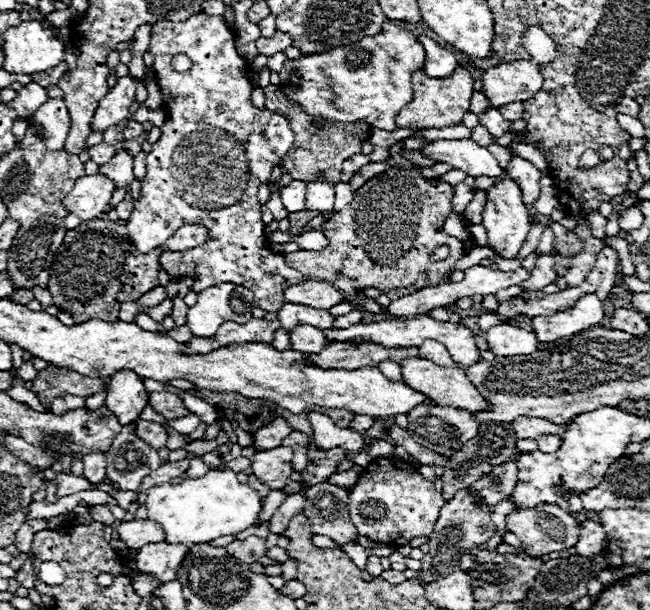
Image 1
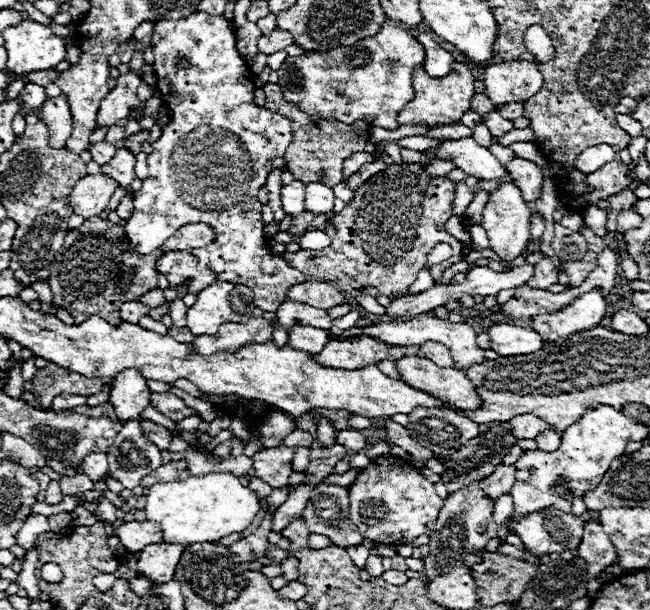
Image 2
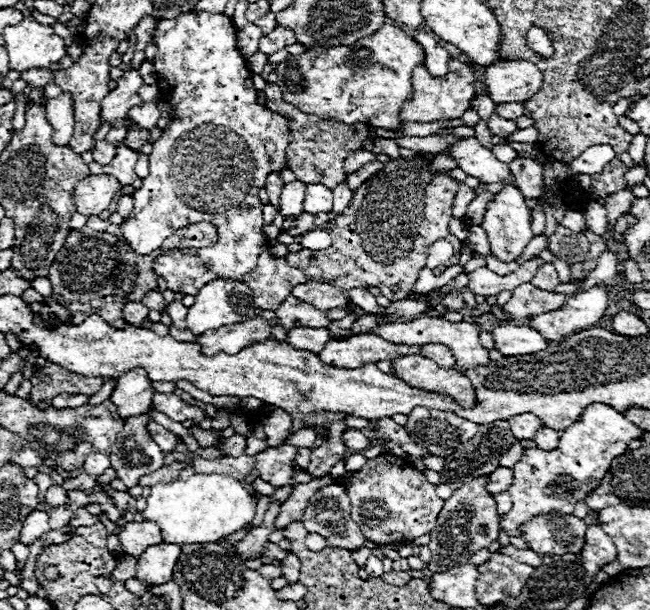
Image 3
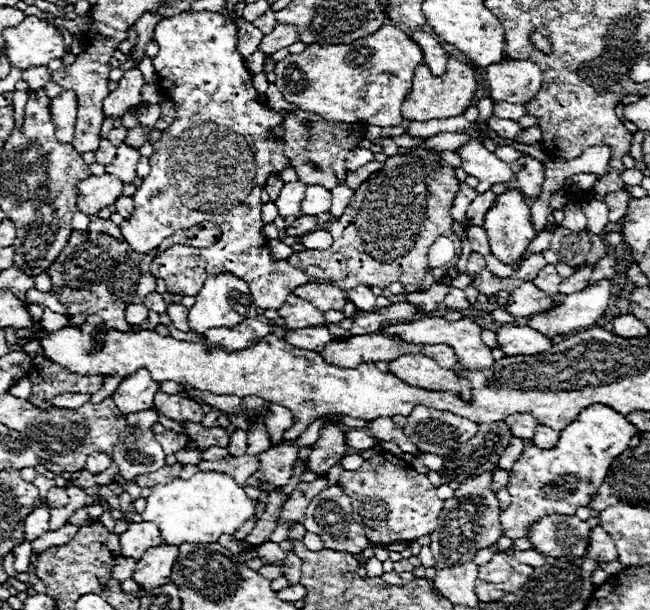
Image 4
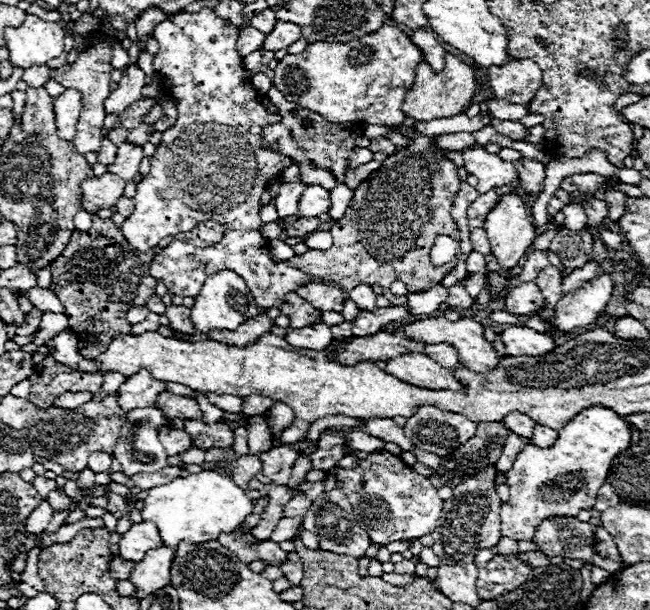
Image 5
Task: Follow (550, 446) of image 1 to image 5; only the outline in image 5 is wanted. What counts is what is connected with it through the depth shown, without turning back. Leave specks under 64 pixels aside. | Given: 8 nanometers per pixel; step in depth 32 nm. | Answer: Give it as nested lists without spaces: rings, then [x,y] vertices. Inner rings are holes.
[[[536,424],[536,426],[534,426],[534,434],[532,434],[532,444],[540,446],[540,448],[542,448],[542,446],[548,448],[548,446],[552,446],[552,444],[556,442],[556,436],[558,436],[556,430],[552,430],[552,428],[548,428],[548,426]]]

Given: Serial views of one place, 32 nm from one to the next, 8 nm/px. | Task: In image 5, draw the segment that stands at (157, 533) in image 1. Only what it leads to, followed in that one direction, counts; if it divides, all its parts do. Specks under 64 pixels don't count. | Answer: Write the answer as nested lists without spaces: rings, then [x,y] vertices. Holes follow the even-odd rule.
[[[140,522],[132,524],[128,532],[120,538],[120,558],[140,562],[148,550],[160,548],[162,540],[158,536],[158,528],[152,522]]]

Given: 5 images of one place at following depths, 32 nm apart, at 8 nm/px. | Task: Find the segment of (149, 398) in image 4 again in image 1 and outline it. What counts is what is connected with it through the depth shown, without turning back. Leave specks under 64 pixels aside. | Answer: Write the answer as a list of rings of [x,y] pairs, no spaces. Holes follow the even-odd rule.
[[[132,370],[116,372],[106,388],[106,406],[116,412],[122,426],[128,424],[128,420],[138,420],[140,412],[148,406],[148,390],[142,378]]]

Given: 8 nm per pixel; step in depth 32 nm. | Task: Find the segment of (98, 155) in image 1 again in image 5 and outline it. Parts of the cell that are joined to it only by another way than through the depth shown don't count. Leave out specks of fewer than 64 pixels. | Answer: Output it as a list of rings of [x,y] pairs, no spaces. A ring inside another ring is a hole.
[[[104,136],[102,148],[100,148],[100,152],[98,152],[98,162],[104,164],[104,166],[108,166],[108,164],[114,162],[114,158],[116,158],[116,144],[112,144],[110,138]]]

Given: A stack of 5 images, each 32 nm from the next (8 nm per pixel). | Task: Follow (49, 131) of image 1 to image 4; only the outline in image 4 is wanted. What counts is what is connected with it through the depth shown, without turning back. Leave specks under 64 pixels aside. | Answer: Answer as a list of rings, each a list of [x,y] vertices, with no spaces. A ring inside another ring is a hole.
[[[66,90],[58,98],[54,98],[50,104],[50,112],[52,112],[52,120],[56,124],[56,138],[60,138],[60,142],[72,142],[76,116],[78,116],[76,92]]]

